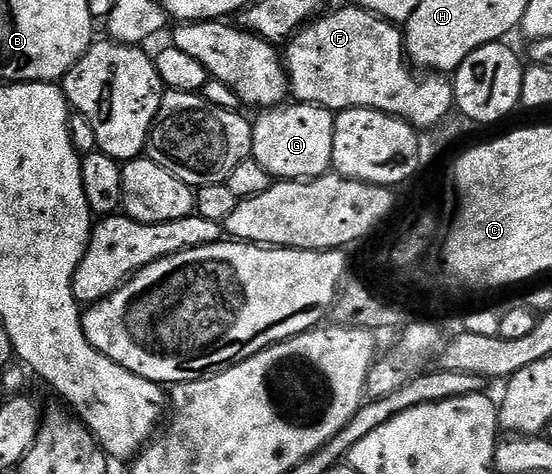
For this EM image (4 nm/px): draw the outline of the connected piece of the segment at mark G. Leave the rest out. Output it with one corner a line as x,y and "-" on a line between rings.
288,102
261,111
252,124
252,154
277,181
307,182
329,175
334,154
335,115
330,108
317,104

